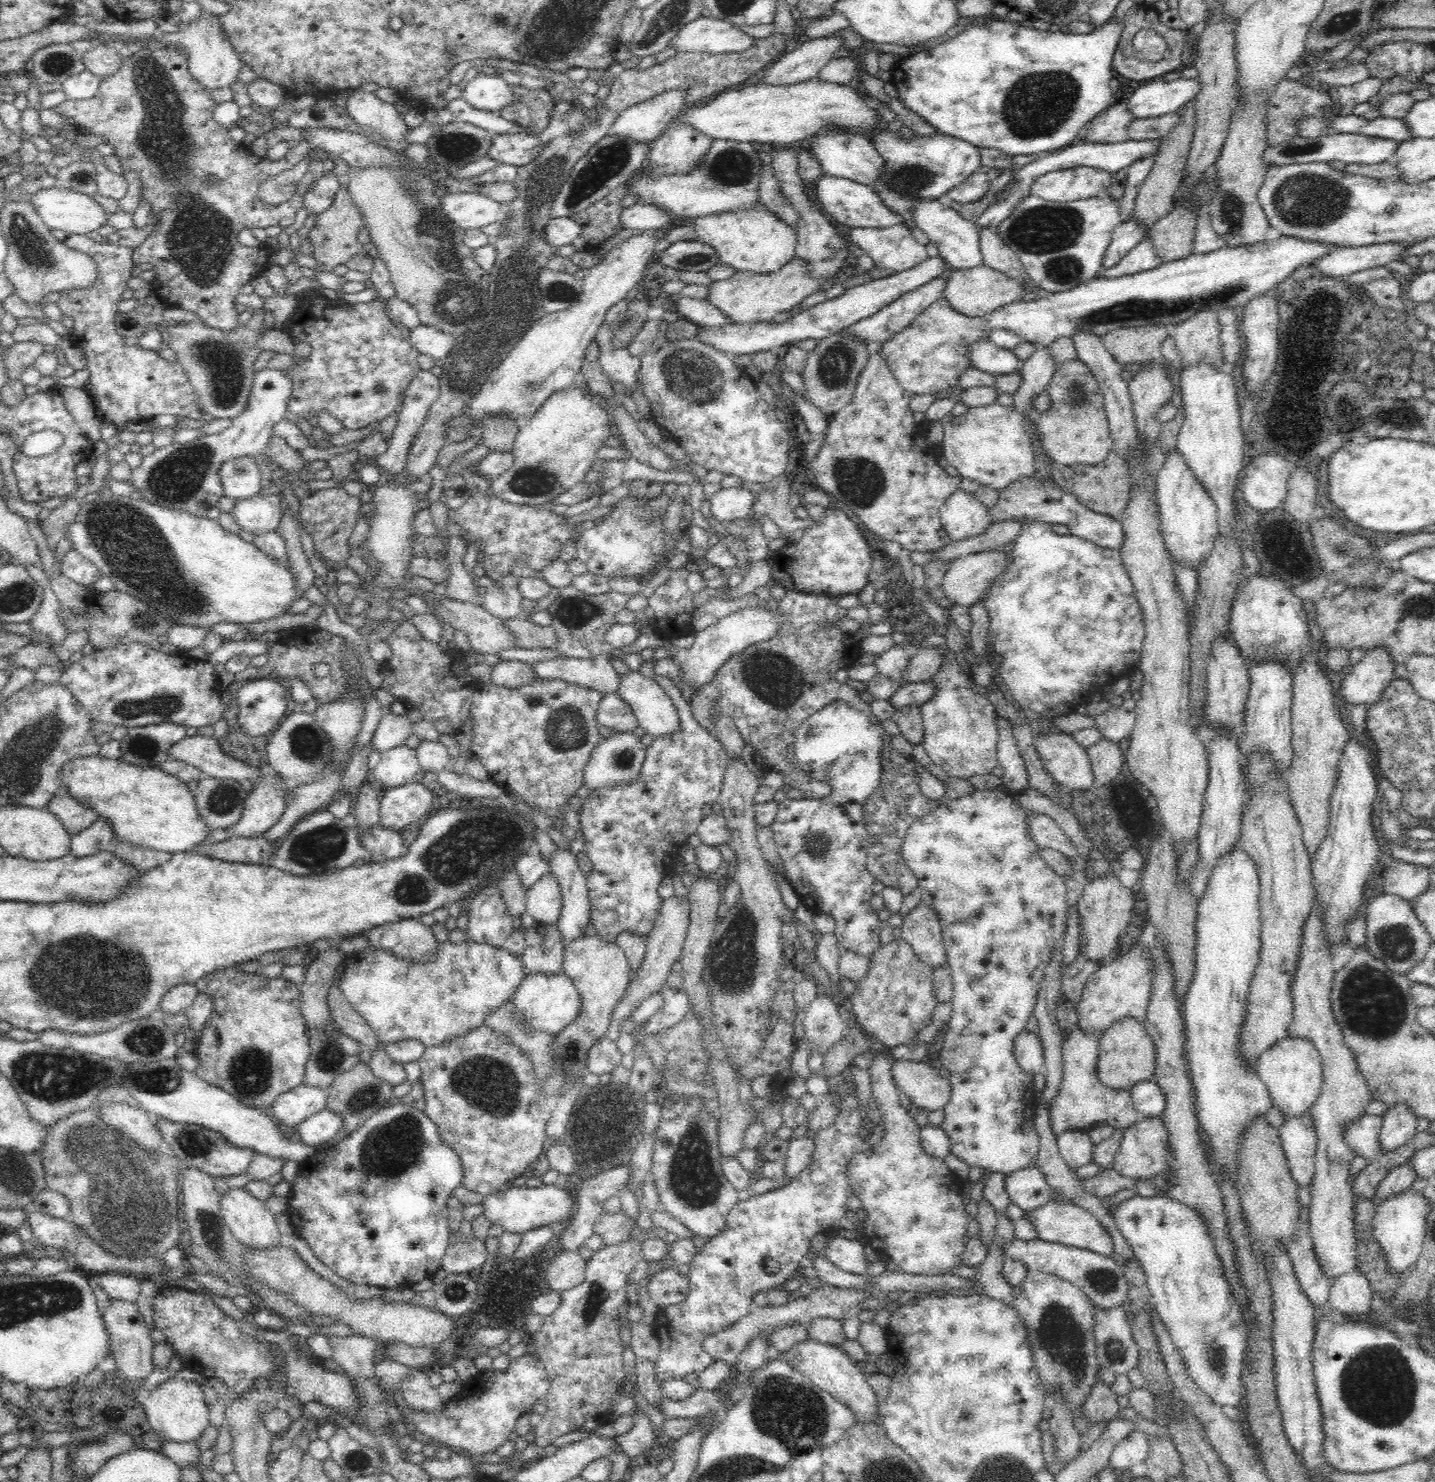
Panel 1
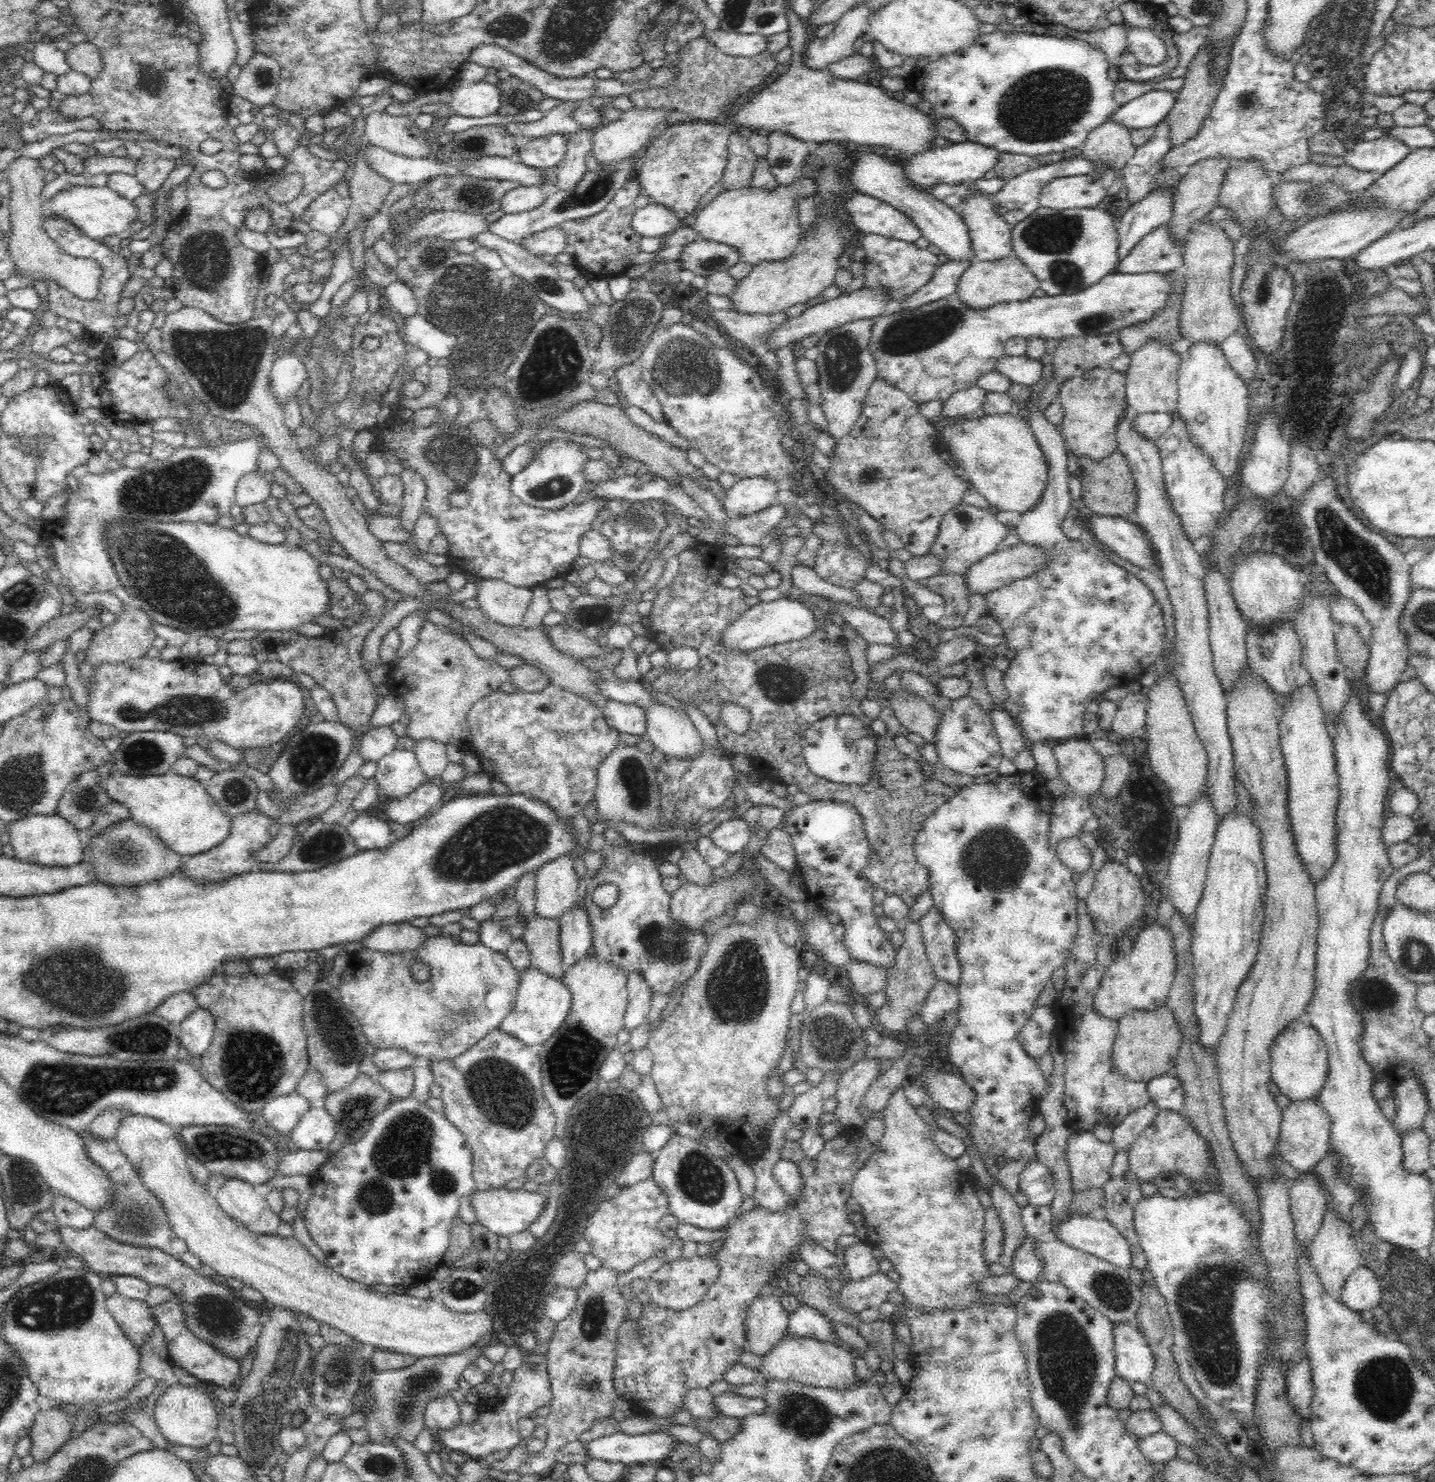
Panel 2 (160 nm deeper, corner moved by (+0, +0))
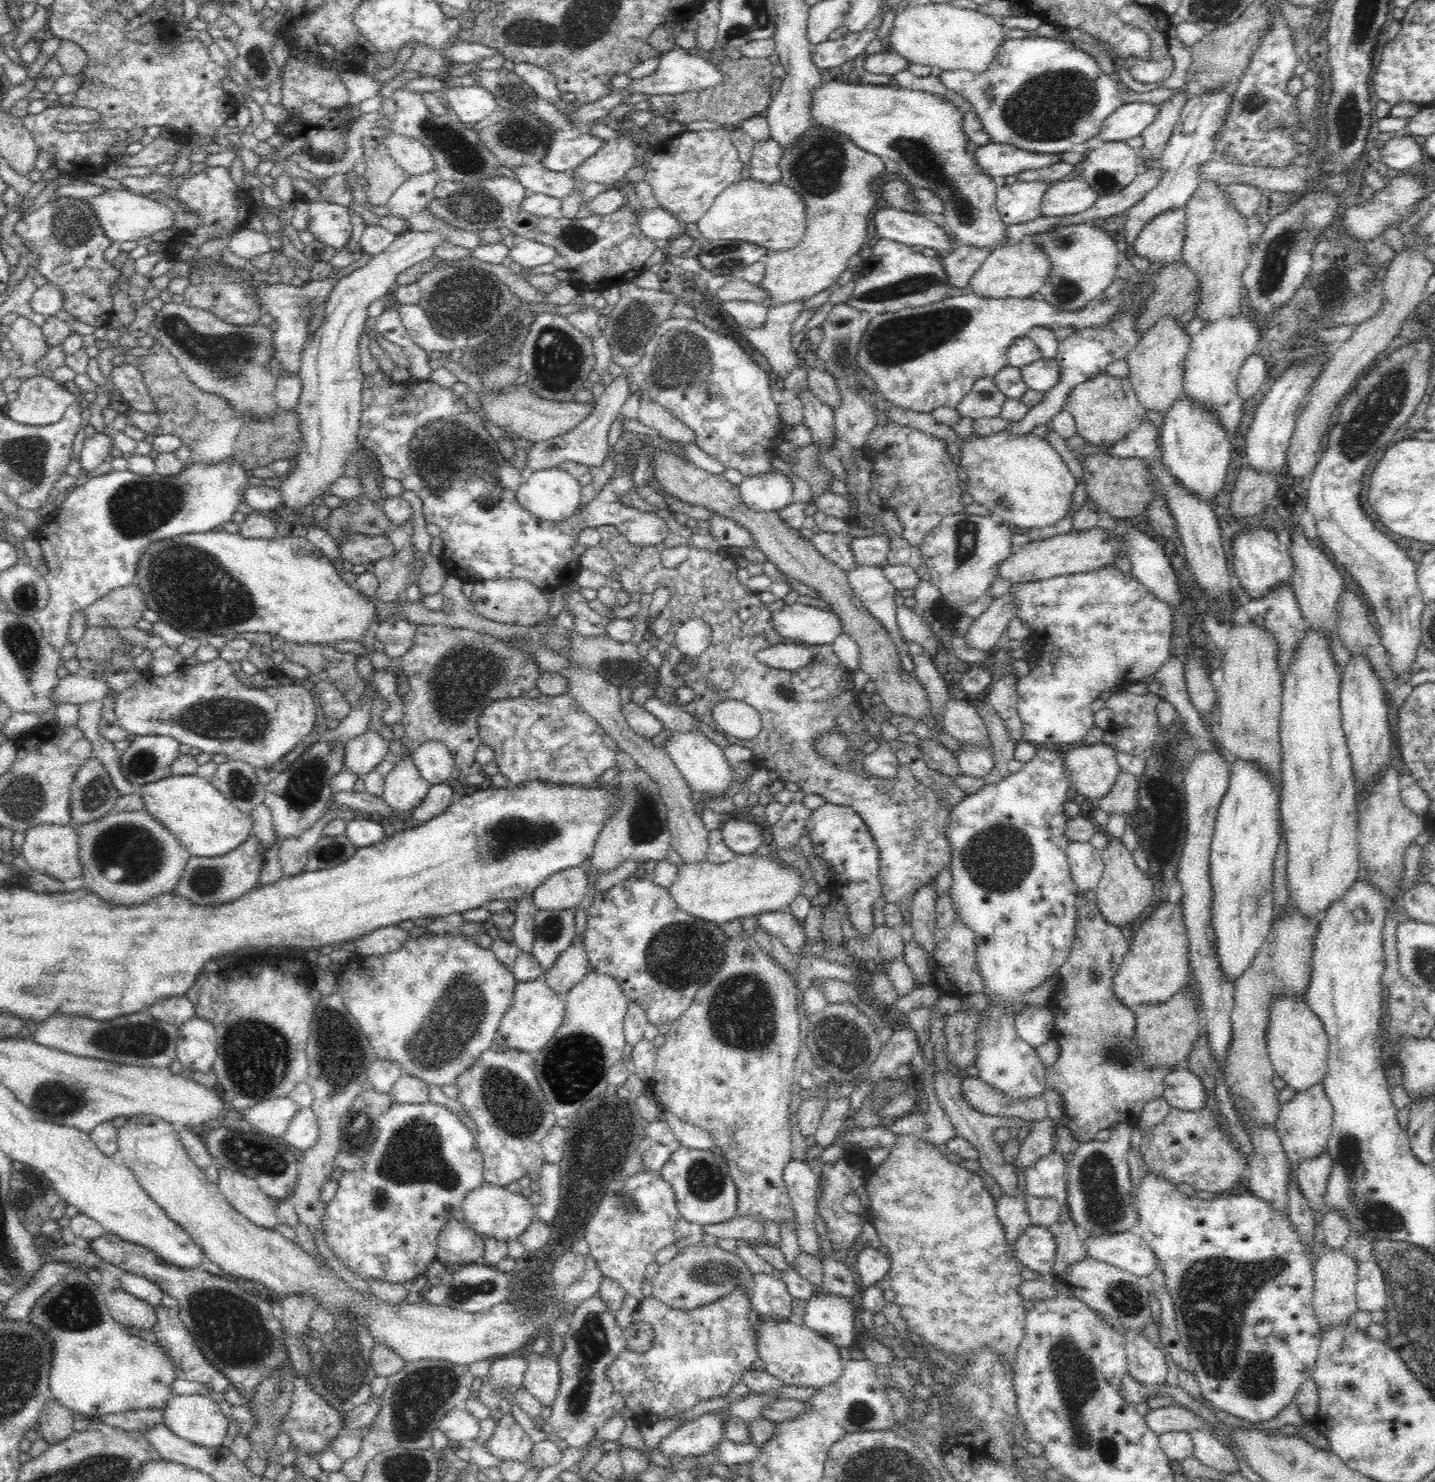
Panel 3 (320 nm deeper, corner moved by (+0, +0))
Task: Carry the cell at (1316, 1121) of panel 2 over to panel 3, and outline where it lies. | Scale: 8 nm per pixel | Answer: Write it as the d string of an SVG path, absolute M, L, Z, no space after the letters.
M1323 1083L1298 1091L1290 1102L1282 1104L1275 1126L1282 1139L1282 1147L1287 1159L1291 1163L1301 1163L1307 1158L1319 1156L1327 1148L1333 1120L1334 1105L1328 1099Z

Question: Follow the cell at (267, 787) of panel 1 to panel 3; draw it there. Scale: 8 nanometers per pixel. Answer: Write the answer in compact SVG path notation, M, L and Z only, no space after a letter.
M252 835L245 843L232 849L224 856L216 858L192 857L188 861L182 879L174 890L174 895L204 907L234 902L256 887L264 865L265 854L266 852L262 844L258 842L258 838Z

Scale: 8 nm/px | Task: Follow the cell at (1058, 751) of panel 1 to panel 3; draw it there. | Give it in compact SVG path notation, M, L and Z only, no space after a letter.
M1106 743L1062 749L1071 786L1088 800L1104 798L1122 772L1115 750Z

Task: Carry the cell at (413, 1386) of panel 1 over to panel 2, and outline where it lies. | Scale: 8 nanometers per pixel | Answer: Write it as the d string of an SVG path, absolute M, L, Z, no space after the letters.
M454 1398L431 1400L425 1412L425 1426L434 1431L453 1429L462 1422L460 1405Z

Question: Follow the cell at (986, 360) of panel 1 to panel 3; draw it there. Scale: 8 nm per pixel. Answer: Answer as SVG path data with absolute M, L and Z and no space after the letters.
M1056 358L1038 359L1021 368L1022 378L1028 389L1038 393L1048 393L1061 381L1061 368Z

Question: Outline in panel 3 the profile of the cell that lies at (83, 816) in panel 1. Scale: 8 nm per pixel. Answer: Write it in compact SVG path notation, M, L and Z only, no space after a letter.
M95 757L80 764L69 791L71 815L78 826L106 816L121 797L106 767Z

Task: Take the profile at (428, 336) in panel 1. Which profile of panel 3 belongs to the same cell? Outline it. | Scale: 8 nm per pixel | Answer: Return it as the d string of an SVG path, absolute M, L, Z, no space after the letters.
M399 303L396 307L400 315L402 324L408 331L410 338L420 348L427 350L429 353L432 350L447 350L451 352L455 348L454 341L447 340L440 336L438 331L434 331L427 312L420 306L420 303Z

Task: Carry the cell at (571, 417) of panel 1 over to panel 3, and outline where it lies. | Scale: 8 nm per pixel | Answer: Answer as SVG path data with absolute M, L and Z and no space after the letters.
M558 467L539 470L529 473L524 479L517 492L517 501L524 507L524 510L542 521L551 523L569 519L580 505L580 494L582 487L577 480L574 480L567 472Z

